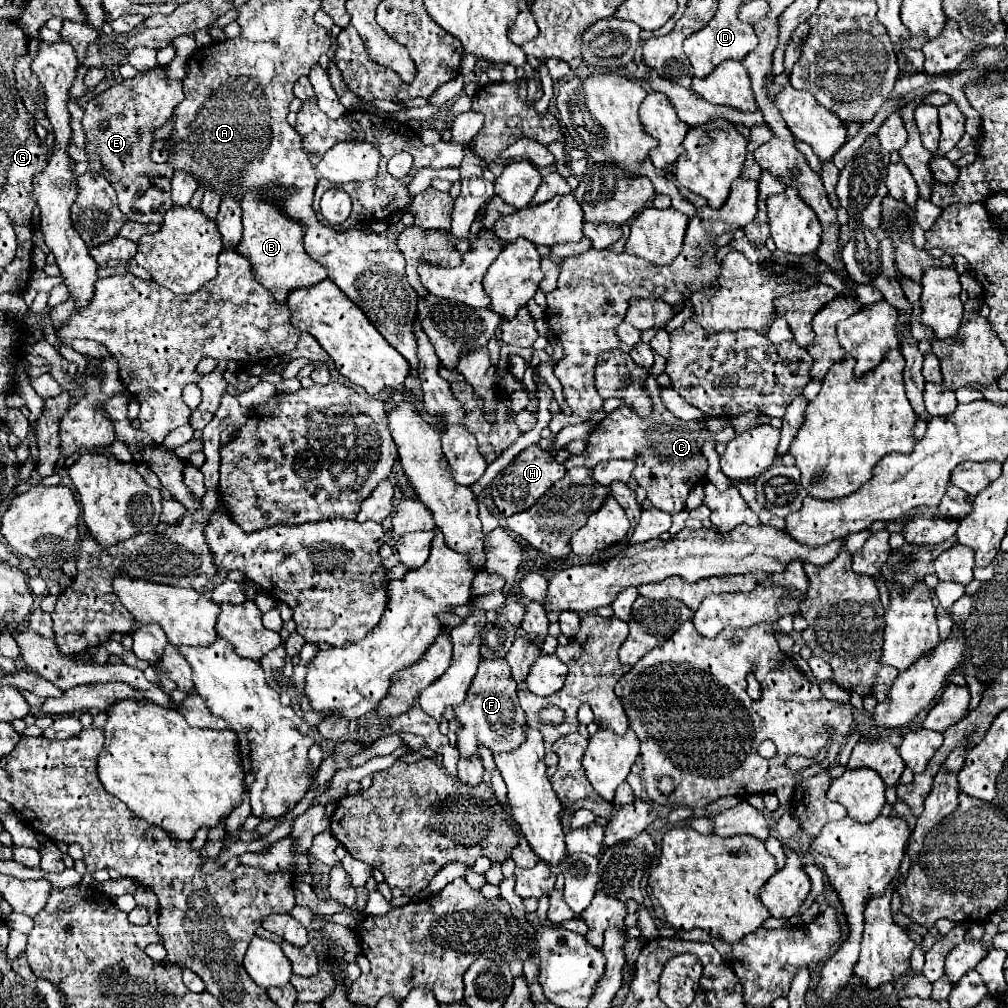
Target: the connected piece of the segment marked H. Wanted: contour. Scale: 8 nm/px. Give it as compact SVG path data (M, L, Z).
M528 446L522 450L512 464L508 464L492 482L492 498L494 504L498 506L502 516L512 516L516 512L522 512L530 508L554 482L564 478L566 468L562 464L554 462L554 456L548 450L542 450L538 446Z

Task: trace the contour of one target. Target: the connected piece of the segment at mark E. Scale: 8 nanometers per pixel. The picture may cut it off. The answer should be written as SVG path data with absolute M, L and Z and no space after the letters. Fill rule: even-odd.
M164 66L136 76L134 80L122 80L110 86L106 92L90 98L82 128L86 132L88 168L106 176L118 194L118 206L132 222L160 224L164 214L174 206L172 202L172 174L166 164L154 164L150 158L152 134L172 116L174 108L184 100L182 82L168 80Z

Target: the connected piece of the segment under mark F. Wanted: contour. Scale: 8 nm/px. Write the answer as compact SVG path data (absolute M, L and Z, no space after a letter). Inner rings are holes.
M504 658L498 660L482 660L478 666L478 672L470 684L468 696L462 706L454 710L456 720L460 722L458 728L458 752L462 758L480 756L480 746L486 746L492 750L492 754L498 752L510 752L516 750L522 740L526 740L526 716L522 712L522 706L518 702L516 694L516 682L510 676L510 668Z

